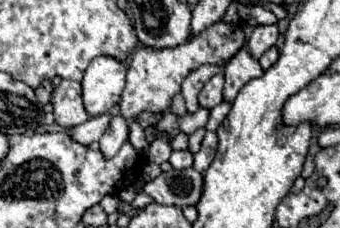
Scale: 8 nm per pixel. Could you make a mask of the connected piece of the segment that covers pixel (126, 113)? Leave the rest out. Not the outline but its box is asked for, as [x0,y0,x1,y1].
[117,22,245,122]

